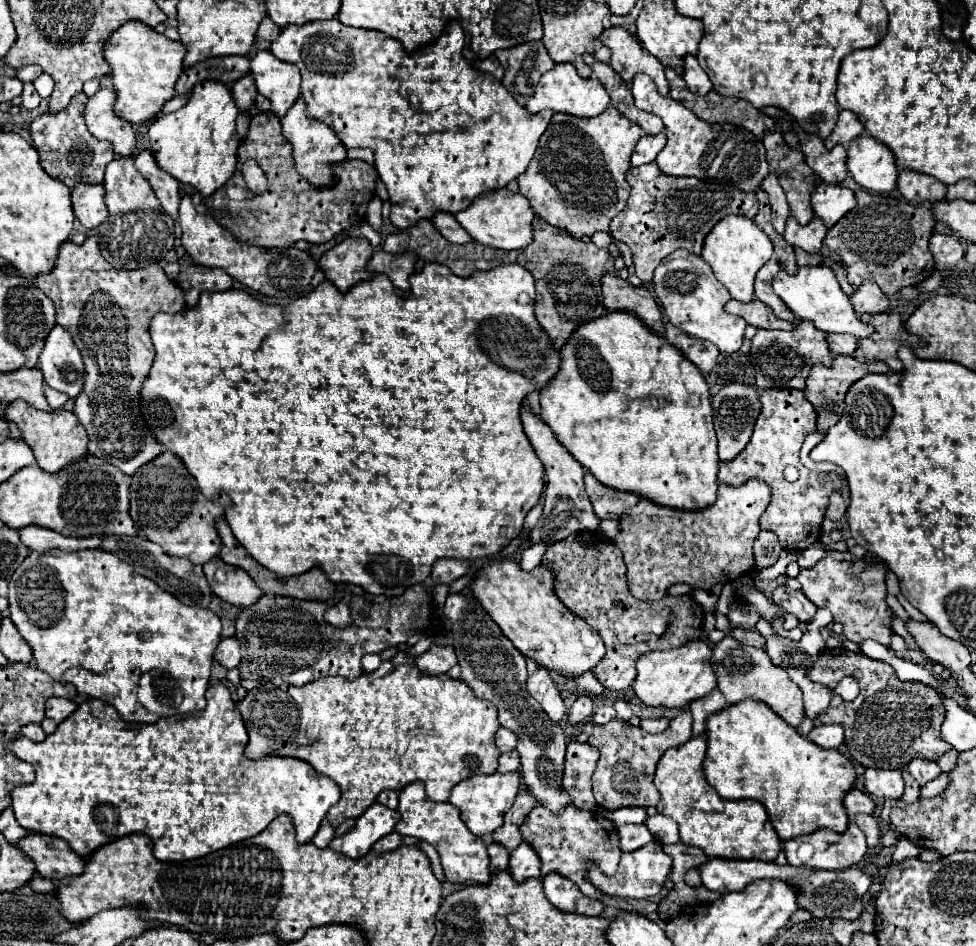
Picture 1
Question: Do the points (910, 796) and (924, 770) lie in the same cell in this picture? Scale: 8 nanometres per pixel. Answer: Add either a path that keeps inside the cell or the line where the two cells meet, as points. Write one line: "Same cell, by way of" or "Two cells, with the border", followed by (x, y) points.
Two cells, with the border (905, 770), (906, 772), (909, 772), (917, 780), (919, 787), (922, 788)

